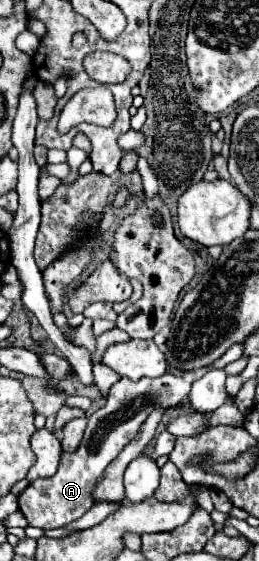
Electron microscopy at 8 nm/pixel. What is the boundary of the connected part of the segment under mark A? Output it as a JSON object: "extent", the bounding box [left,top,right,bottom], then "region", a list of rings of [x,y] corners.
{"extent":[19,367,209,529],"region":[[[209,367],[183,373],[181,377],[175,377],[173,373],[165,373],[161,377],[143,377],[141,381],[125,381],[119,379],[107,397],[107,403],[97,409],[87,423],[85,435],[77,447],[77,451],[61,453],[59,469],[51,479],[37,479],[33,481],[21,495],[19,495],[19,511],[27,517],[29,525],[41,527],[41,529],[53,529],[69,525],[71,521],[79,519],[89,507],[93,507],[93,489],[97,485],[97,479],[105,471],[105,467],[117,457],[117,453],[131,441],[131,437],[137,435],[137,429],[141,421],[153,411],[153,407],[175,407],[181,399],[189,395],[191,383],[199,379]]]}

